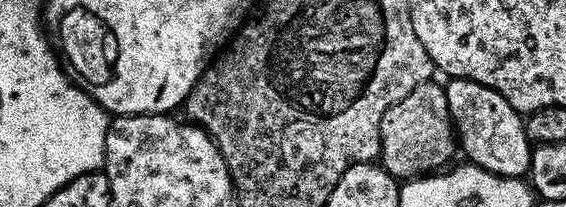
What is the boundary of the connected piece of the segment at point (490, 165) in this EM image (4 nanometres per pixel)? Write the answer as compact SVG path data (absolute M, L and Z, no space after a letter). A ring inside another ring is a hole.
M455 77L445 85L445 94L460 152L462 149L469 156L466 158L472 164L478 165L480 169L485 169L489 173L500 177L524 178L528 174L530 165L533 164L533 155L530 139L525 133L525 121L522 114L518 113L515 107L511 107L511 103L507 103L507 99L502 99L495 105L495 111L493 111L497 115L503 115L501 121L493 123L489 129L487 129L487 125L485 125L485 129L475 129L475 121L481 121L481 117L487 121L489 97L493 97L493 89L483 83L469 81L465 77ZM477 95L483 97L483 103L479 105L479 113L475 113Z

